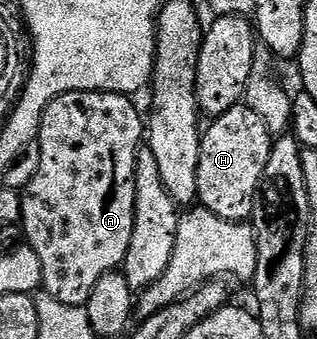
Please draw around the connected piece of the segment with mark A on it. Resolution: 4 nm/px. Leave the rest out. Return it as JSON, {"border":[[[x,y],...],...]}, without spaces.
{"border":[[[66,92],[57,97],[48,108],[43,111],[43,121],[39,127],[37,149],[39,148],[39,165],[27,184],[27,189],[22,189],[23,205],[21,214],[22,235],[25,237],[26,247],[32,248],[41,261],[41,274],[43,275],[42,291],[57,302],[68,304],[74,308],[86,305],[88,298],[93,294],[97,282],[106,273],[116,271],[122,265],[129,250],[129,242],[133,238],[133,222],[135,221],[135,163],[137,154],[145,140],[145,120],[139,117],[135,104],[130,95],[121,92]]]}

